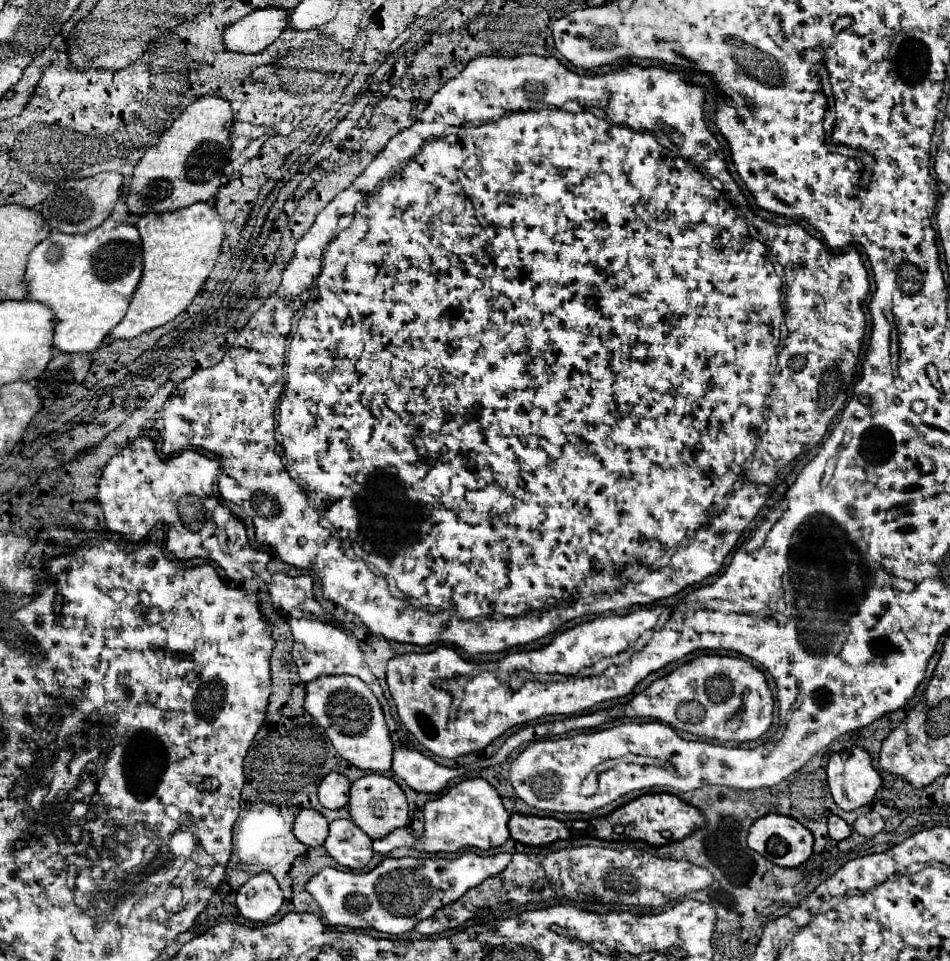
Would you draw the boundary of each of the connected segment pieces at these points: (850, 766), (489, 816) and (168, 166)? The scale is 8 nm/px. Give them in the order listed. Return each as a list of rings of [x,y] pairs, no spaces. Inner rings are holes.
[[[853,747],[849,757],[833,753],[827,765],[827,783],[835,803],[843,811],[855,811],[873,801],[883,779],[873,769],[865,749]]]
[[[465,779],[457,785],[453,785],[443,797],[435,801],[427,801],[425,809],[425,831],[421,839],[413,839],[411,835],[401,835],[401,829],[387,835],[383,841],[373,843],[375,853],[389,853],[397,847],[417,847],[429,853],[455,853],[463,847],[479,847],[479,849],[491,849],[499,847],[509,839],[509,813],[505,811],[501,797],[493,785],[489,785],[485,779]]]
[[[203,95],[191,103],[181,113],[181,117],[175,119],[175,123],[159,137],[163,145],[157,143],[149,147],[135,165],[129,185],[131,193],[125,199],[129,213],[145,215],[151,211],[151,203],[155,213],[165,213],[189,207],[199,201],[209,201],[217,193],[223,169],[229,163],[231,125],[233,115],[229,101],[215,95]]]

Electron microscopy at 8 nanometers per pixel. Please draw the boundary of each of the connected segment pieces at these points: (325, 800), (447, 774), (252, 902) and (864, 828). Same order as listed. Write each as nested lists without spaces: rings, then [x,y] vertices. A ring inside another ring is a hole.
[[[329,773],[323,777],[319,783],[319,803],[327,809],[341,809],[349,801],[349,779],[343,777],[341,773]]]
[[[397,731],[393,735],[393,773],[419,793],[439,793],[447,781],[465,773],[463,767],[443,767],[417,749],[409,749]]]
[[[271,873],[251,877],[237,891],[237,909],[249,921],[267,921],[283,903],[283,893]]]
[[[871,811],[871,813],[861,815],[861,817],[855,821],[855,831],[857,831],[859,835],[863,835],[863,837],[873,837],[873,835],[877,835],[877,833],[883,831],[883,825],[885,825],[883,817],[877,815],[875,811]]]

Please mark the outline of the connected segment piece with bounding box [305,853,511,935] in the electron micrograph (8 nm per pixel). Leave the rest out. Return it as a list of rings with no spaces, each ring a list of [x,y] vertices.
[[[463,853],[457,859],[415,859],[385,857],[367,873],[345,873],[339,869],[323,869],[307,881],[307,893],[317,901],[325,921],[331,927],[375,929],[389,935],[411,931],[419,921],[431,917],[437,909],[457,901],[471,887],[499,875],[511,861],[511,853],[481,857]]]

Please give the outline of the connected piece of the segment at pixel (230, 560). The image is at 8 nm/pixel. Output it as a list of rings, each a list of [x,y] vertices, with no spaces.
[[[137,437],[131,443],[127,443],[117,455],[109,459],[109,463],[103,469],[103,475],[99,479],[99,493],[97,501],[105,513],[105,523],[111,533],[117,533],[125,543],[137,543],[149,531],[161,527],[167,535],[167,551],[173,553],[179,561],[187,559],[205,559],[205,561],[215,561],[229,579],[233,581],[245,581],[259,577],[263,571],[267,571],[267,561],[269,555],[265,551],[257,551],[249,545],[247,535],[245,535],[245,525],[233,517],[231,523],[217,523],[215,521],[215,511],[221,505],[215,497],[213,485],[215,477],[219,473],[219,463],[215,459],[205,457],[199,451],[183,451],[179,455],[161,459],[155,449],[155,441],[151,437]]]

